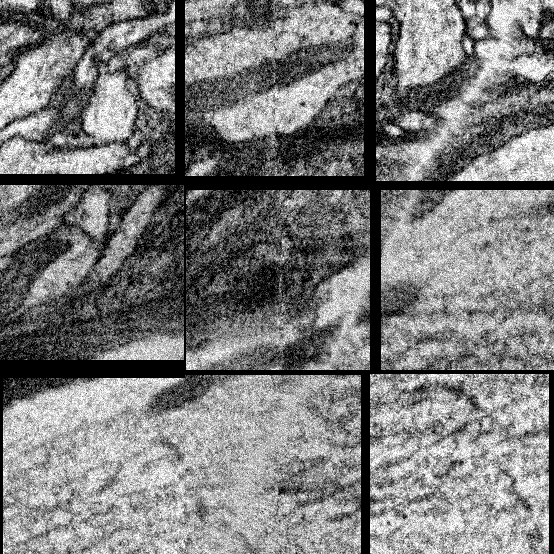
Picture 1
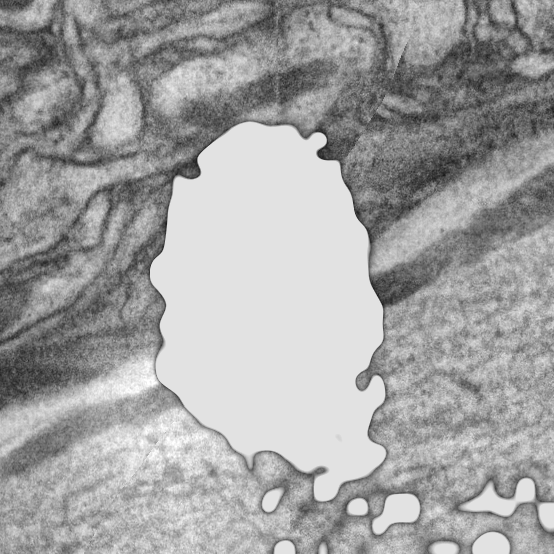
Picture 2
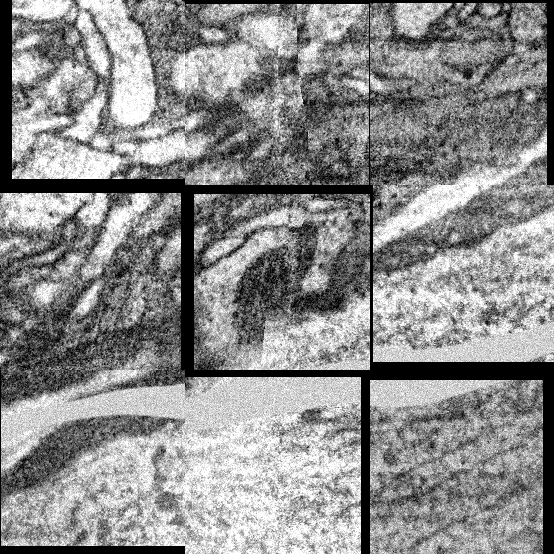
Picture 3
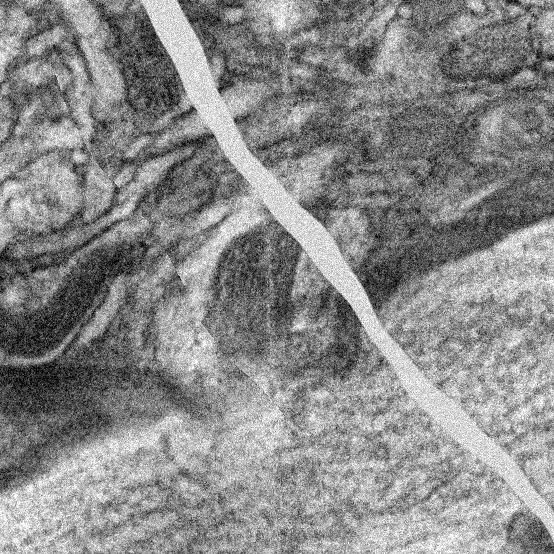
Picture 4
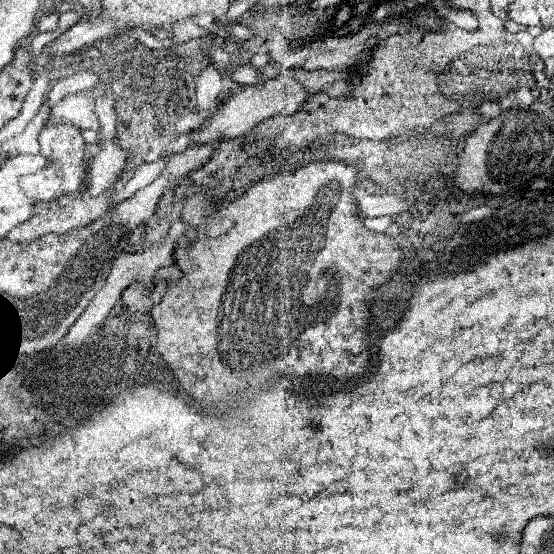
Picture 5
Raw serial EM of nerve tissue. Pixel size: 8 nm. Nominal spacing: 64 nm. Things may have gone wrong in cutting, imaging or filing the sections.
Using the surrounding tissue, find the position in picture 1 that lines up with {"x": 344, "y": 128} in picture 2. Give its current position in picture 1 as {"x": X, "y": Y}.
{"x": 341, "y": 114}

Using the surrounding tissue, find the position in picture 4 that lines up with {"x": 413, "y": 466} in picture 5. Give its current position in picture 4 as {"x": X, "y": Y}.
{"x": 391, "y": 466}

